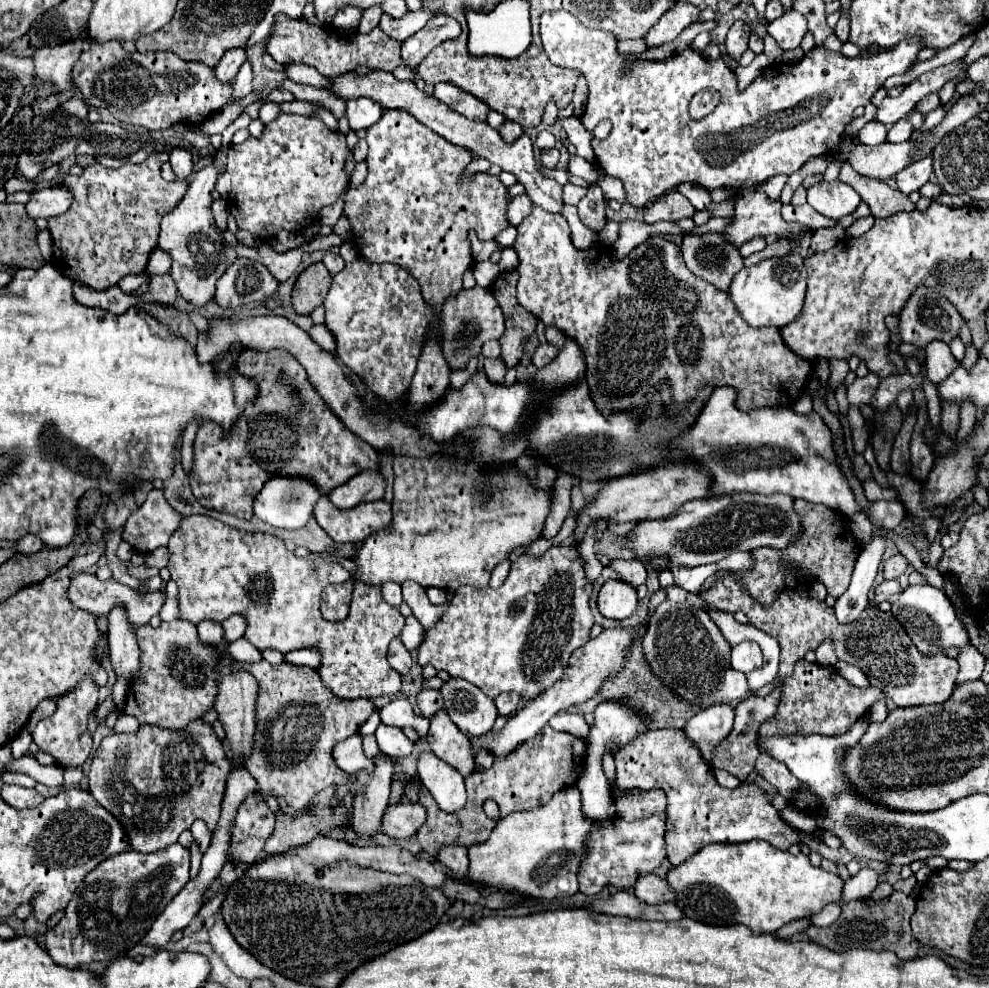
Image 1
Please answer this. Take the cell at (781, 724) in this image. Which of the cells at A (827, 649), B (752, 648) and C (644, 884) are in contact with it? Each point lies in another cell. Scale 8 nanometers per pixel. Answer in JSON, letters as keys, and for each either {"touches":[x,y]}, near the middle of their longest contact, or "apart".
{"A":{"touches":[824,665]},"B":"apart","C":"apart"}

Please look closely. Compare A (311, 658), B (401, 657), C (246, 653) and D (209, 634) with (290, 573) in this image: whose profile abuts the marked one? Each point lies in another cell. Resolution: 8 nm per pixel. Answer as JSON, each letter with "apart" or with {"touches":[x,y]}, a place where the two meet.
{"A":{"touches":[308,647]},"B":{"touches":[387,658]},"C":{"touches":[252,643]},"D":{"touches":[209,619]}}

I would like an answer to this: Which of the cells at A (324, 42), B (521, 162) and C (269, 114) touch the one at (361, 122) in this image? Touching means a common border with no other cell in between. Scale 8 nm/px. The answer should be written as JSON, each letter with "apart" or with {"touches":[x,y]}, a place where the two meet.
{"A":"apart","B":{"touches":[367,97]},"C":"apart"}

